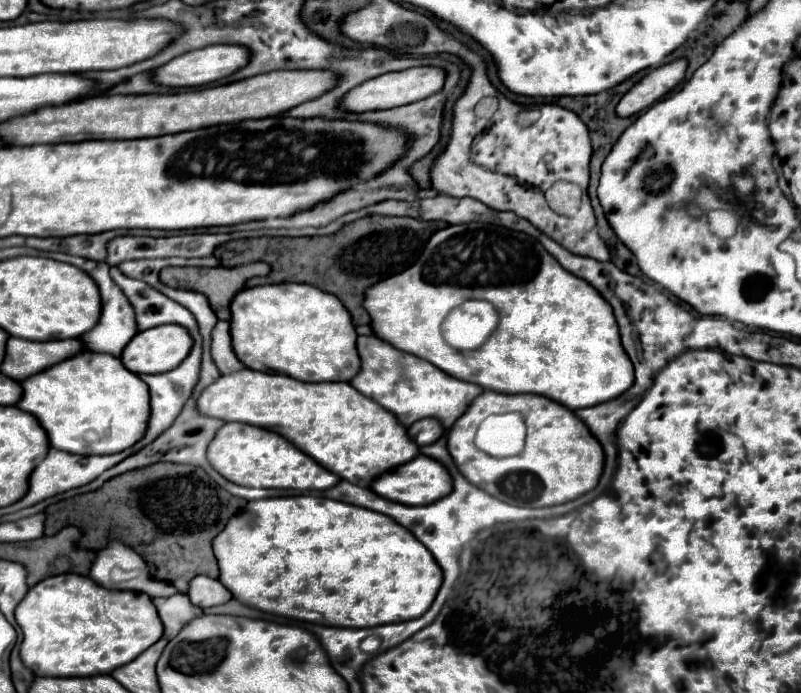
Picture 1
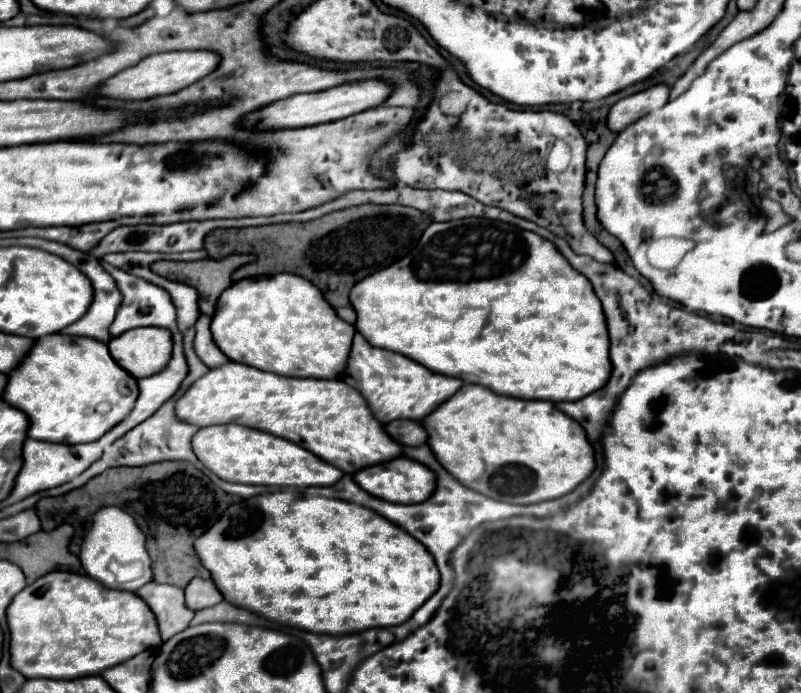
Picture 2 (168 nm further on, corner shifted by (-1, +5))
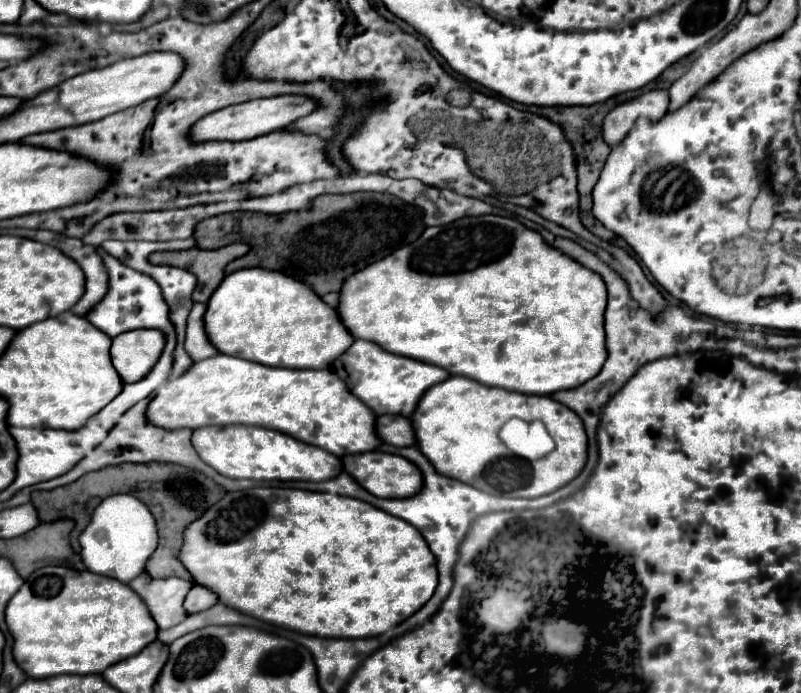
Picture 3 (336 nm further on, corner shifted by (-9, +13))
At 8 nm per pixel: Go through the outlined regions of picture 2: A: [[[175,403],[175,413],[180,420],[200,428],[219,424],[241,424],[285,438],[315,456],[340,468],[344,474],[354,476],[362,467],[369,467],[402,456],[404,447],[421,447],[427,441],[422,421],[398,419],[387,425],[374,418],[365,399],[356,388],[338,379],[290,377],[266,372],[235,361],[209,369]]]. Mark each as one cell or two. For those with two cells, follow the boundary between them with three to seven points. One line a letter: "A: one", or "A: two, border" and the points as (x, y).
A: two, border (384, 425), (384, 429), (403, 447)

